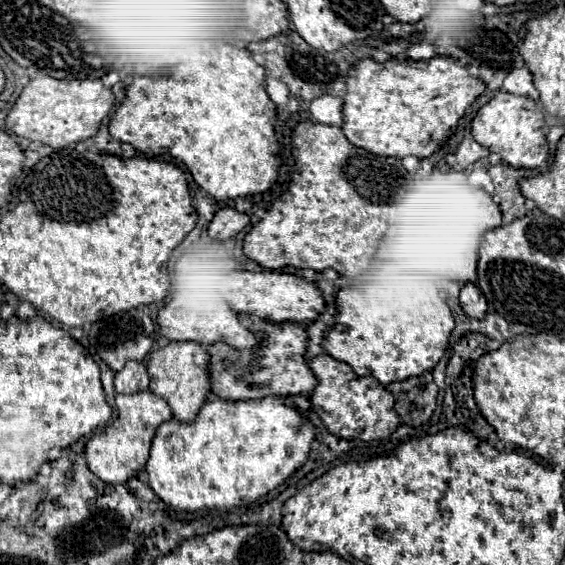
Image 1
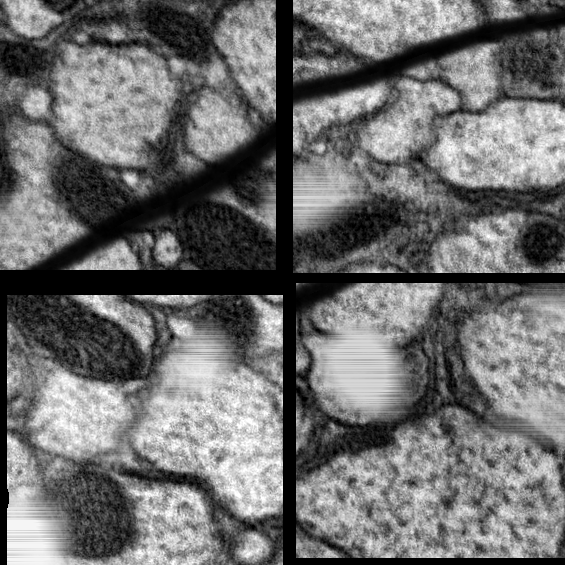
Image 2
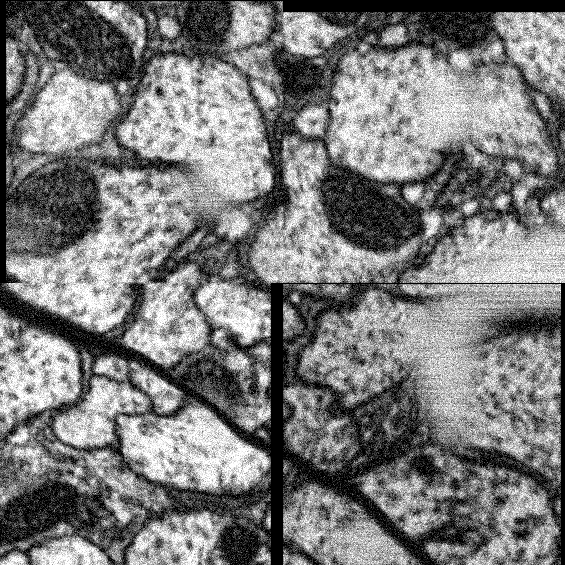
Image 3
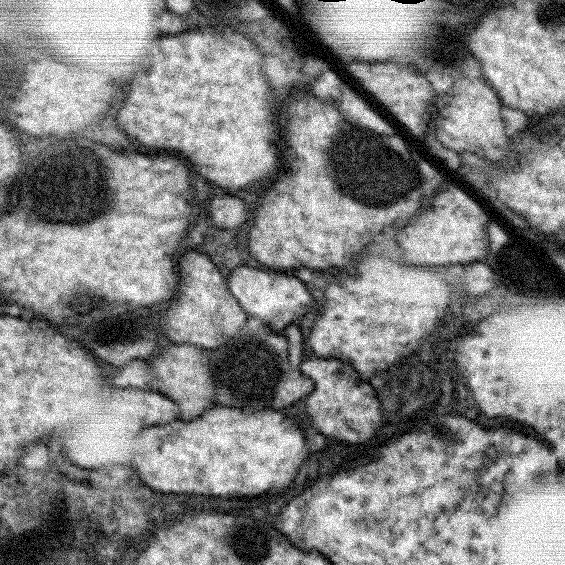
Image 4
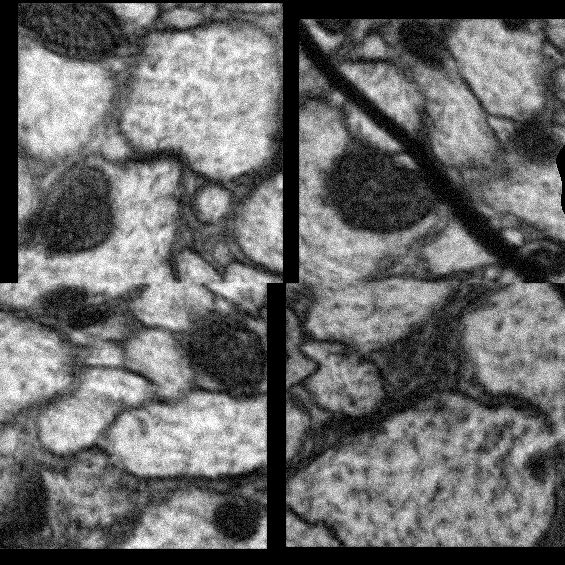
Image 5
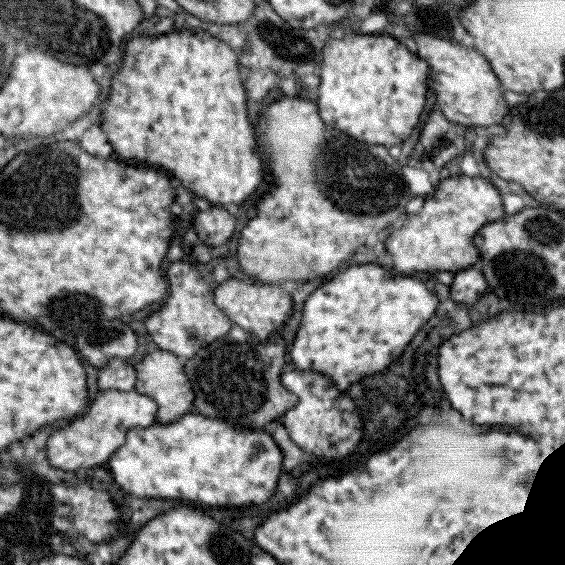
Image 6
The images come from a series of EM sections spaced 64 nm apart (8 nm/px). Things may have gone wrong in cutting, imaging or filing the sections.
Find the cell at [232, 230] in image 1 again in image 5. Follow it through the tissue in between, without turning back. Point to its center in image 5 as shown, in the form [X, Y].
[213, 204]

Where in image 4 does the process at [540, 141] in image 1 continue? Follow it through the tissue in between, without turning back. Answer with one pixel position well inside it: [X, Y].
[472, 122]

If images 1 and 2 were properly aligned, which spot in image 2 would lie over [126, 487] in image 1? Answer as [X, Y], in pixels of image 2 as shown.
[409, 169]

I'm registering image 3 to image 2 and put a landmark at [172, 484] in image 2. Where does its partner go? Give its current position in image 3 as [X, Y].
[157, 169]

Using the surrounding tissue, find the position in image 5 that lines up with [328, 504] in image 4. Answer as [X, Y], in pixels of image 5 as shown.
[332, 476]

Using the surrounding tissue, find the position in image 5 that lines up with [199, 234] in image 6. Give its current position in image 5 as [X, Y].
[195, 212]

